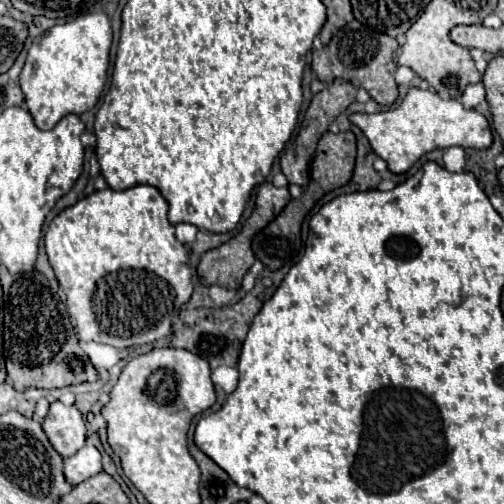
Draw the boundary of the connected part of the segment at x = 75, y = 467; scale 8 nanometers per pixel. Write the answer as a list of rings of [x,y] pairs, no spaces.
[[[86,444],[74,456],[64,460],[64,476],[70,484],[80,484],[102,470],[102,456],[96,446]]]

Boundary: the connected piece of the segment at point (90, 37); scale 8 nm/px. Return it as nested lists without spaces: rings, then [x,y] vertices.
[[[104,12],[78,16],[66,24],[50,28],[32,42],[20,74],[20,86],[38,128],[50,130],[66,114],[82,114],[98,102],[108,78],[110,44],[112,26]]]

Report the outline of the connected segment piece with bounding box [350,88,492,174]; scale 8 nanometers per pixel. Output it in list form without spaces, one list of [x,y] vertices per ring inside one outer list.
[[[410,88],[398,108],[378,114],[352,114],[350,122],[368,136],[372,150],[388,162],[388,170],[394,174],[404,174],[420,156],[436,148],[462,146],[484,150],[492,144],[490,124],[480,112],[466,110],[458,100],[442,100],[436,92],[420,88]]]

